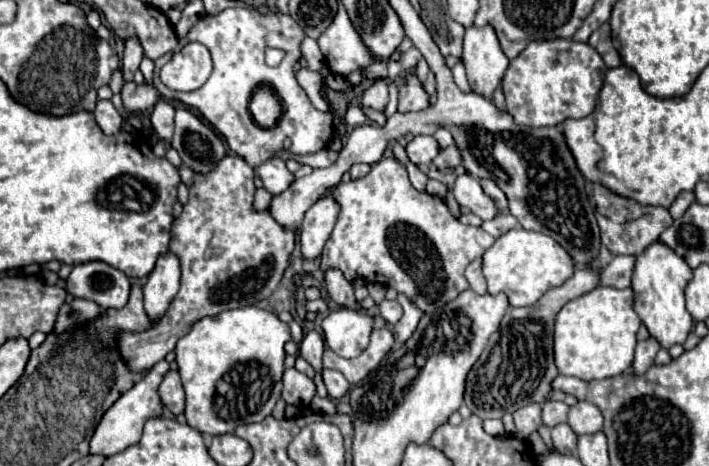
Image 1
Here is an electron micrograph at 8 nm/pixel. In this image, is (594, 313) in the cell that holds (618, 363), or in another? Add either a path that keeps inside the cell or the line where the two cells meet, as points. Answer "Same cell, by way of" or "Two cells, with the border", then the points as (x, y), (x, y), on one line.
Same cell, by way of (608, 337)

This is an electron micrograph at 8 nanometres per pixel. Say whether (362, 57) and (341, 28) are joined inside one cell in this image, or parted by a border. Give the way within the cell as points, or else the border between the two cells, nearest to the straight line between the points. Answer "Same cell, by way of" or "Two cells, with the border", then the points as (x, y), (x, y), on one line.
Same cell, by way of (350, 43)

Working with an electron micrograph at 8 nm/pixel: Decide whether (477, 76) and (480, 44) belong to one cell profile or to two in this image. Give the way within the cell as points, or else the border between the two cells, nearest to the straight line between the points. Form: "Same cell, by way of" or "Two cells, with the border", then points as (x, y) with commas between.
Same cell, by way of (480, 60)

